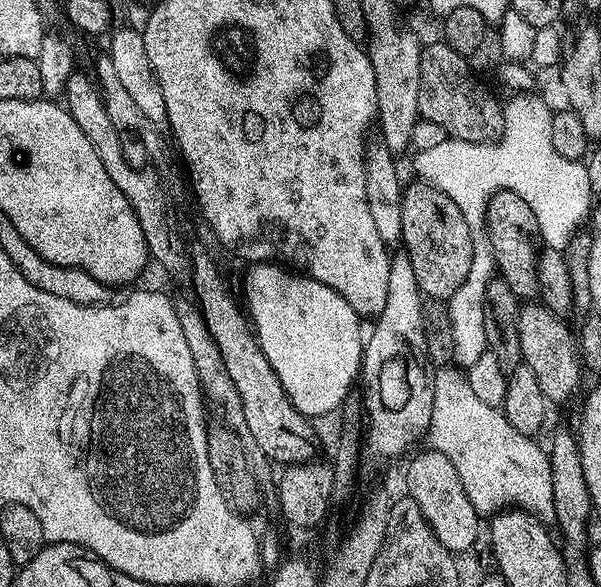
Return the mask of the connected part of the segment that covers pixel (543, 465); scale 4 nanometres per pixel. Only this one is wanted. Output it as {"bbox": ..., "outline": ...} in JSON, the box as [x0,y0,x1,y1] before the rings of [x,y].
{"bbox":[425,366,554,522],"outline":[[[439,366],[434,369],[433,379],[433,418],[425,440],[434,451],[445,454],[449,462],[453,462],[475,511],[494,514],[514,506],[544,522],[554,521],[551,458],[544,445],[542,448],[538,439],[518,432],[499,408],[481,402],[481,398],[473,394],[464,369]]]}

